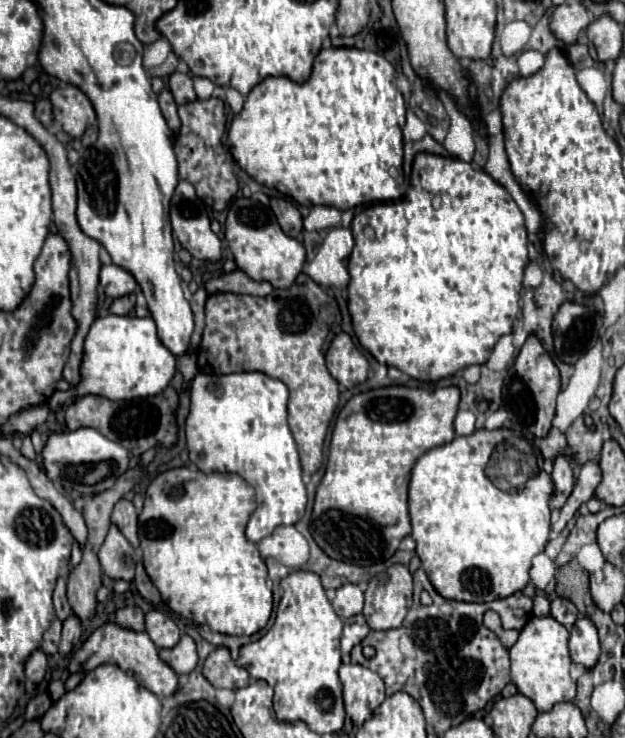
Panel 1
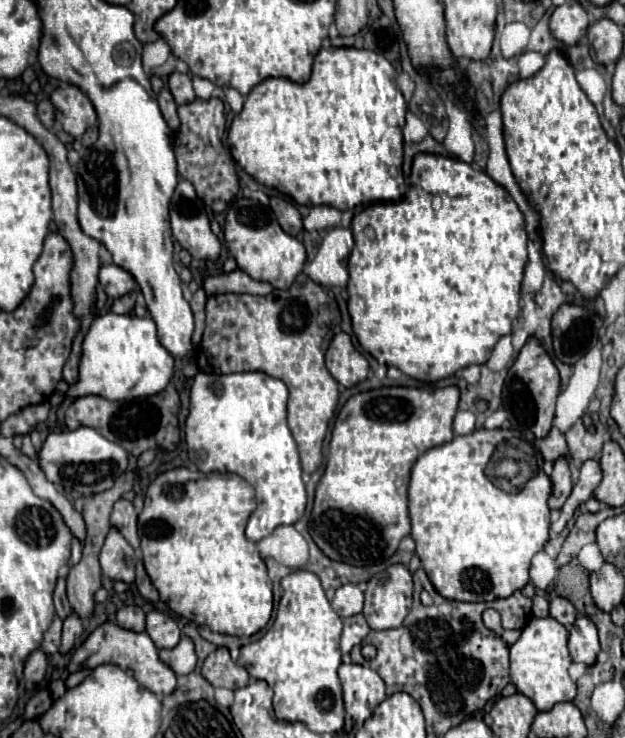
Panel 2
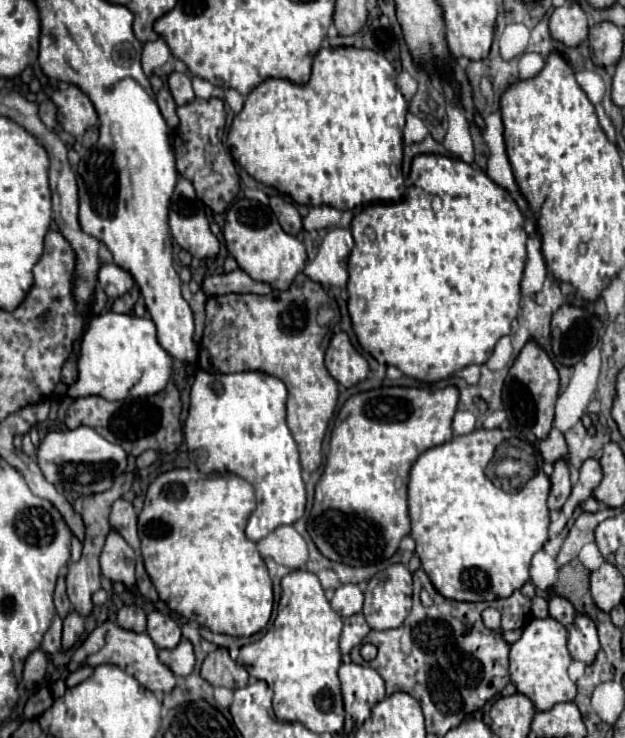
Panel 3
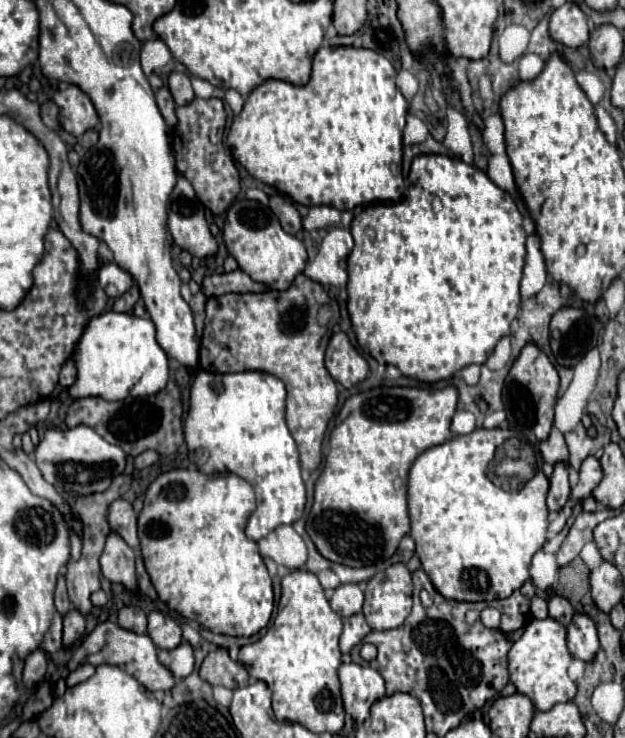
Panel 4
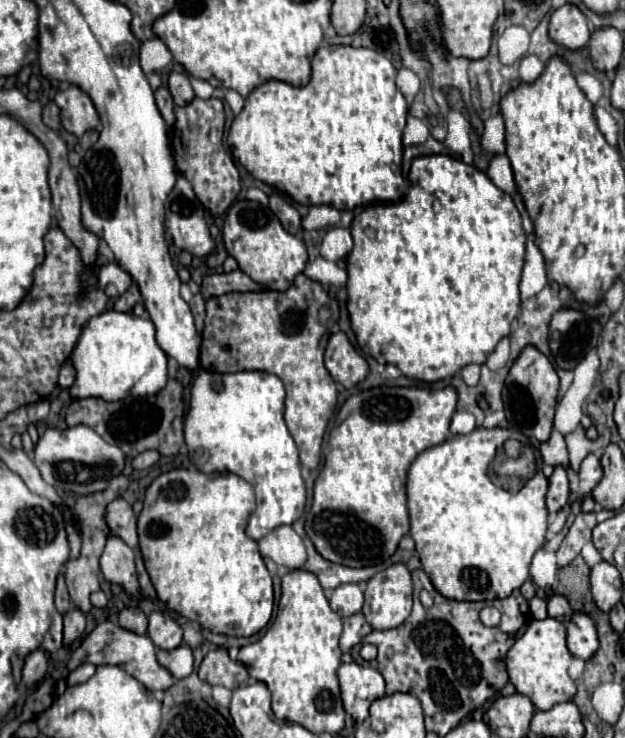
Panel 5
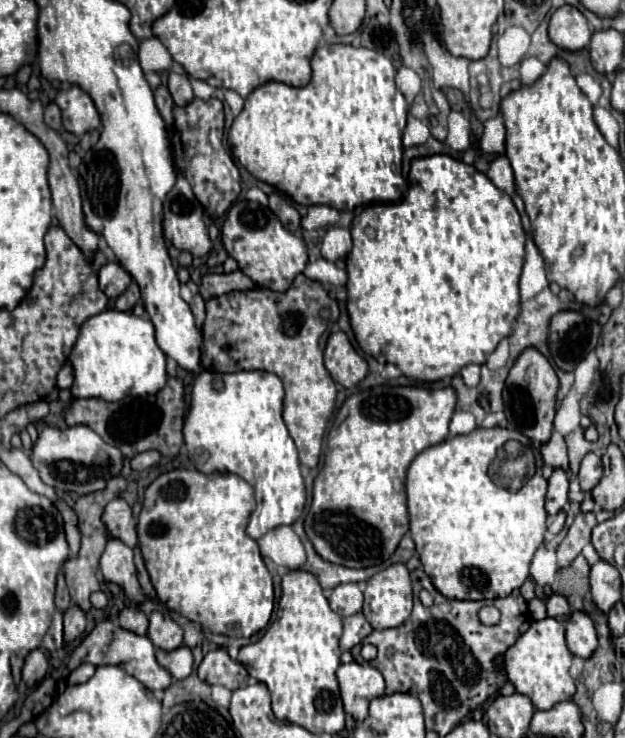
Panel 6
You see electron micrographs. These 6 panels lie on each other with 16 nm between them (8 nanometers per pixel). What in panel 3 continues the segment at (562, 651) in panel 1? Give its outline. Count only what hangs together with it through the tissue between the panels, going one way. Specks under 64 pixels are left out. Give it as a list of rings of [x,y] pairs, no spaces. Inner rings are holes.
[[[552,618],[530,620],[518,642],[510,648],[510,680],[516,690],[528,696],[538,710],[550,710],[558,702],[570,702],[576,696],[576,684],[568,676],[572,656],[566,648],[566,628]]]

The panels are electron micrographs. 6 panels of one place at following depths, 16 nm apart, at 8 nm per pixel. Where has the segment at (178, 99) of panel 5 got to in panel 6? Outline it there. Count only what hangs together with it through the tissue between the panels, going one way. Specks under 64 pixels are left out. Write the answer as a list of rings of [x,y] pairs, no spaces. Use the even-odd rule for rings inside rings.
[[[170,72],[168,90],[170,90],[176,106],[186,106],[194,98],[192,84],[190,84],[190,78],[186,74],[174,74],[174,72]]]

